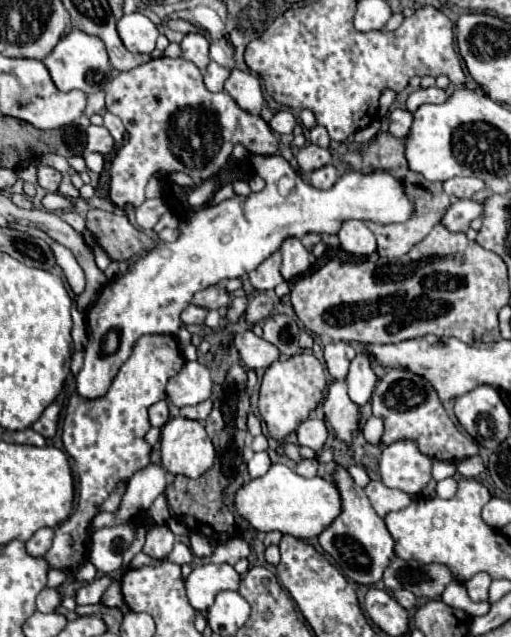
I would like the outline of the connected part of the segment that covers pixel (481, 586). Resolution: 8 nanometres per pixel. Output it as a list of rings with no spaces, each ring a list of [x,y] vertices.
[[[476,573],[472,579],[466,581],[466,589],[472,601],[486,601],[488,599],[488,587],[490,587],[490,575],[488,573]]]

